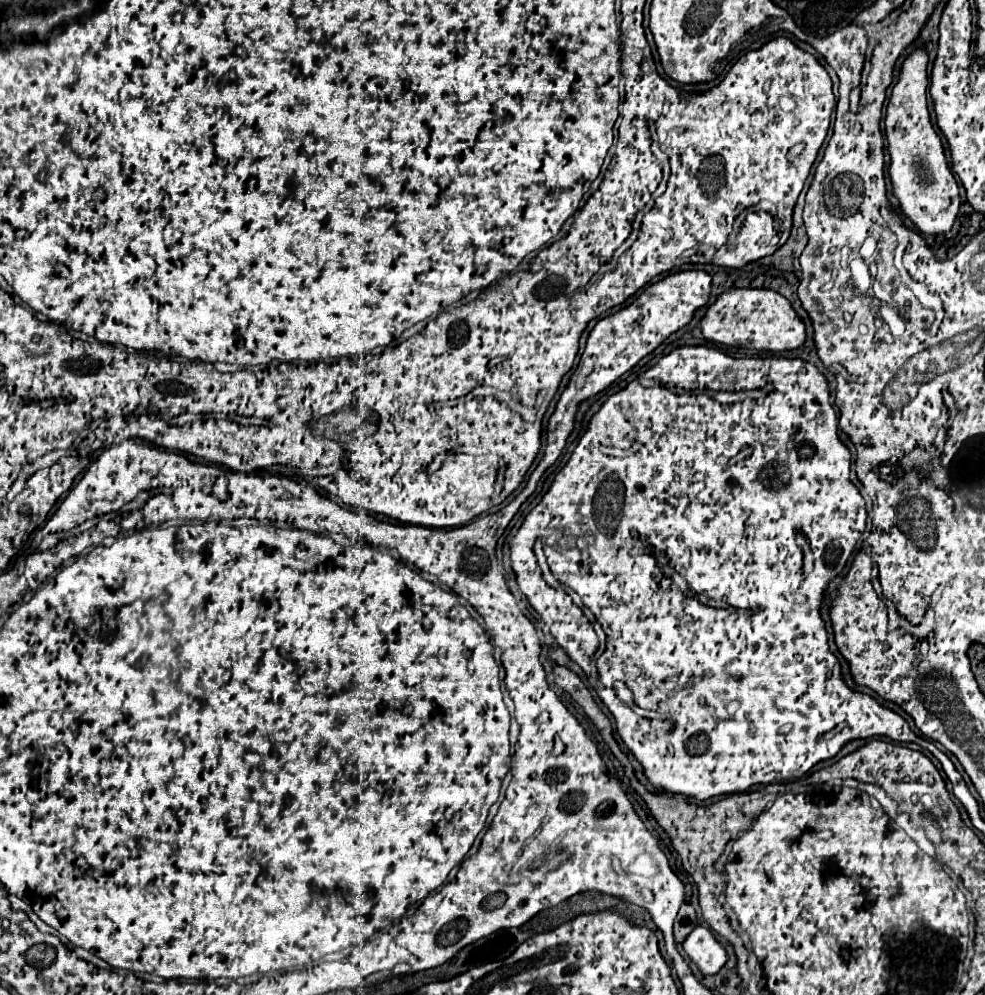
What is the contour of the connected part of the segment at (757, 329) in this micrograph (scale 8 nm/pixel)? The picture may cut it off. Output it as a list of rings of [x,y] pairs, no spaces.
[[[732,288],[724,292],[706,312],[700,322],[702,334],[706,340],[736,346],[736,348],[754,348],[768,352],[794,350],[804,344],[806,330],[804,322],[792,310],[790,302],[774,290],[750,290],[750,288]]]

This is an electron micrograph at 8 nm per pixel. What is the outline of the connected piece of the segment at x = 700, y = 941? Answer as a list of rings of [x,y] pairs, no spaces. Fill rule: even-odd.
[[[696,926],[692,930],[684,942],[684,950],[696,962],[702,974],[718,974],[728,960],[724,946],[704,926]]]

